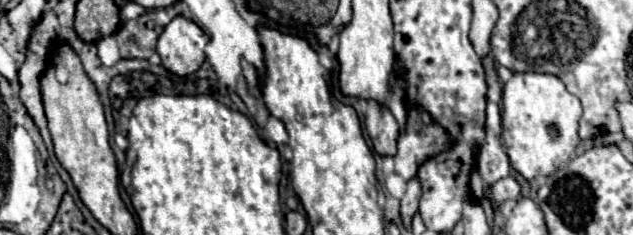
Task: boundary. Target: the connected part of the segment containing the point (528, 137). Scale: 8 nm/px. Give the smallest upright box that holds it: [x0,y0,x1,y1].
[503,73,583,179]

